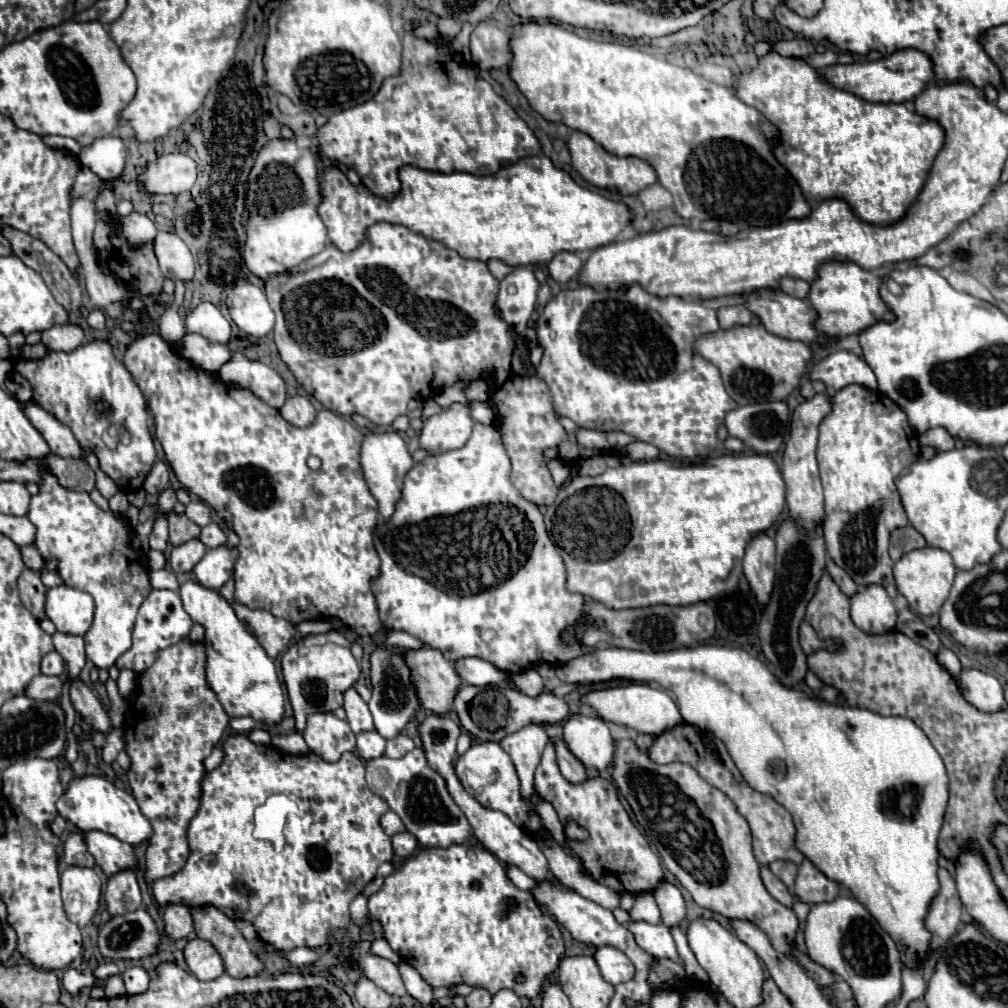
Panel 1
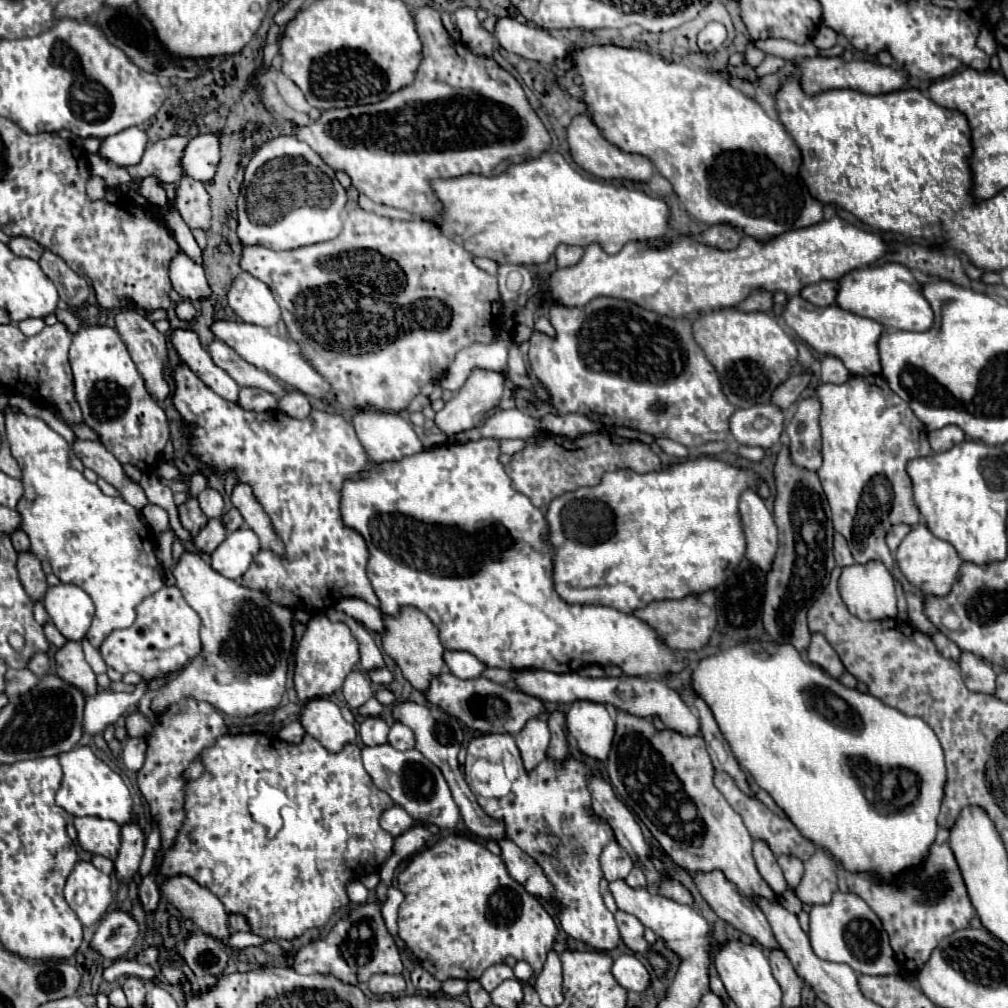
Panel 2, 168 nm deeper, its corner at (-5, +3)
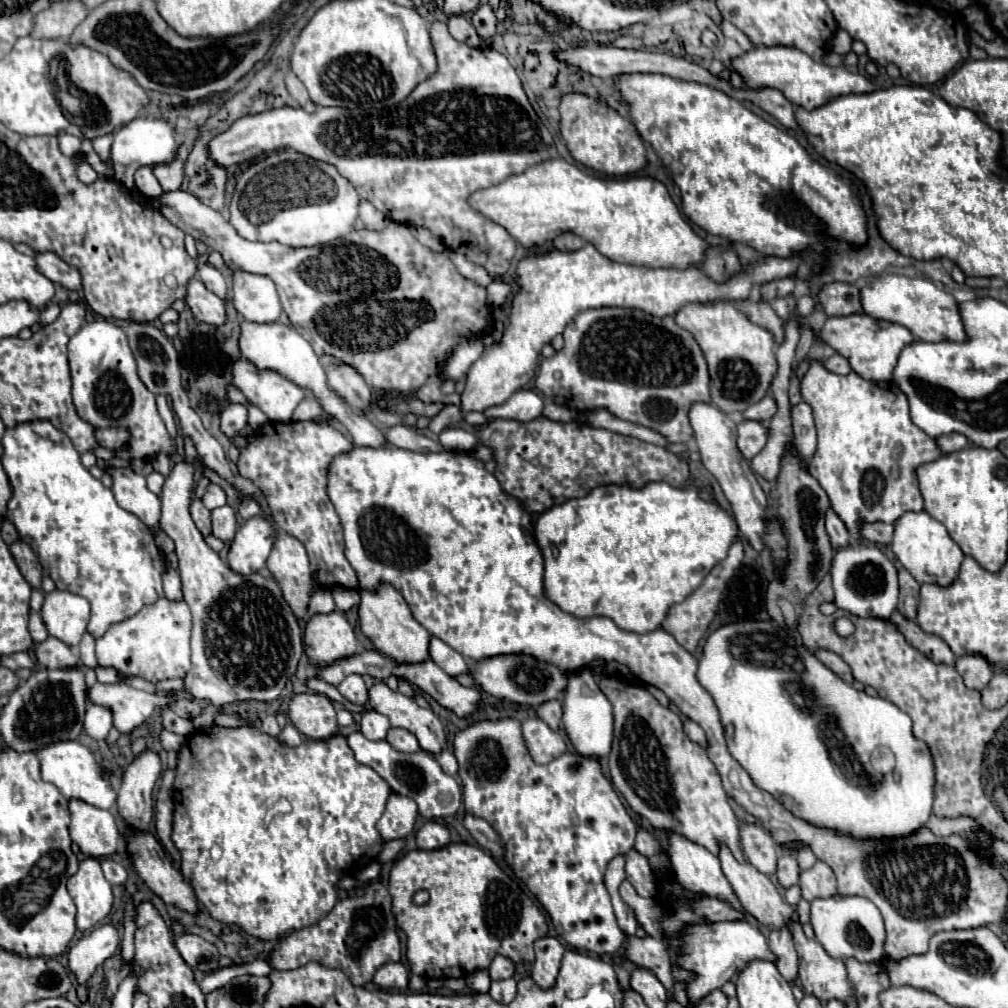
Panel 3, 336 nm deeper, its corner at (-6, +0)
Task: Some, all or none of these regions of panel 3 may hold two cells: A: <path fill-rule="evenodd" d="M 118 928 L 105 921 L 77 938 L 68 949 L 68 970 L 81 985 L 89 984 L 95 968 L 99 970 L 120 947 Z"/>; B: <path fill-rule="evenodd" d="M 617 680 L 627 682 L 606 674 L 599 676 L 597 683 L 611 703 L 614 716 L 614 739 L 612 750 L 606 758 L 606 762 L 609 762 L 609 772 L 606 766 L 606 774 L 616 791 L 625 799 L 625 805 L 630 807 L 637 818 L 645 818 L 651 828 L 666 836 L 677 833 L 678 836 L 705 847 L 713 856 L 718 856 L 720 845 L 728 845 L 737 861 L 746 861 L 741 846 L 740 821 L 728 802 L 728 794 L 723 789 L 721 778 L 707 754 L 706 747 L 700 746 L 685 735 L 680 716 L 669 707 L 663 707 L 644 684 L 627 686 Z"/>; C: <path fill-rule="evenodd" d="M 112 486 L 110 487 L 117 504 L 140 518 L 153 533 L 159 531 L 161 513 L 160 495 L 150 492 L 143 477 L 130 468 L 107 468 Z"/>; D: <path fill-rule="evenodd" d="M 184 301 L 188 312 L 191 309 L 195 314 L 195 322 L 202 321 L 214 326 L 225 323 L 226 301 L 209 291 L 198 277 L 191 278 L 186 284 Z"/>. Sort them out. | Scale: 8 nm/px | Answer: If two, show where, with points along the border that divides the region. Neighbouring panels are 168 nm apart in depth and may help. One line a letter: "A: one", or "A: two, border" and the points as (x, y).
A: one
B: one
C: one
D: one

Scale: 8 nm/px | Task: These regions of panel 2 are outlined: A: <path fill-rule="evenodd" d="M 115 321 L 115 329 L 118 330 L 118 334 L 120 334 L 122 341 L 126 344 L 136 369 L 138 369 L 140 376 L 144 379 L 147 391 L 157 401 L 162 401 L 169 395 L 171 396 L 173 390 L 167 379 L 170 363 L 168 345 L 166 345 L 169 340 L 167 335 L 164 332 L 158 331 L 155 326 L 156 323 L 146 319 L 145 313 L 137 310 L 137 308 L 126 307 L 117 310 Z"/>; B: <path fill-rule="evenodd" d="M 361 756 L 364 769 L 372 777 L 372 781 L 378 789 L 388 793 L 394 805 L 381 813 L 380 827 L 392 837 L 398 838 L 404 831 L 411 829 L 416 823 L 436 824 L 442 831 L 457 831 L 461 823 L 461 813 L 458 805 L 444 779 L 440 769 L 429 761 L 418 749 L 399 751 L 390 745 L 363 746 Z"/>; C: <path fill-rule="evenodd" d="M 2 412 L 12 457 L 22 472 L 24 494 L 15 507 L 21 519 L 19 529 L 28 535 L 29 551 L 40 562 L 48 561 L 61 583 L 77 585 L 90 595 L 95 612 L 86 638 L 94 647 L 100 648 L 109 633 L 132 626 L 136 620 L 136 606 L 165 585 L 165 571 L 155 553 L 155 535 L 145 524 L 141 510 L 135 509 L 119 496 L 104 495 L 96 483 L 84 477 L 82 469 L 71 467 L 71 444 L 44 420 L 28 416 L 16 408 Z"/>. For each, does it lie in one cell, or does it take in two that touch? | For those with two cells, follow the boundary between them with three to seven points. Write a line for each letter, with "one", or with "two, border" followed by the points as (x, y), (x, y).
A: one
B: two, border (395, 804), (399, 804), (416, 822)
C: one

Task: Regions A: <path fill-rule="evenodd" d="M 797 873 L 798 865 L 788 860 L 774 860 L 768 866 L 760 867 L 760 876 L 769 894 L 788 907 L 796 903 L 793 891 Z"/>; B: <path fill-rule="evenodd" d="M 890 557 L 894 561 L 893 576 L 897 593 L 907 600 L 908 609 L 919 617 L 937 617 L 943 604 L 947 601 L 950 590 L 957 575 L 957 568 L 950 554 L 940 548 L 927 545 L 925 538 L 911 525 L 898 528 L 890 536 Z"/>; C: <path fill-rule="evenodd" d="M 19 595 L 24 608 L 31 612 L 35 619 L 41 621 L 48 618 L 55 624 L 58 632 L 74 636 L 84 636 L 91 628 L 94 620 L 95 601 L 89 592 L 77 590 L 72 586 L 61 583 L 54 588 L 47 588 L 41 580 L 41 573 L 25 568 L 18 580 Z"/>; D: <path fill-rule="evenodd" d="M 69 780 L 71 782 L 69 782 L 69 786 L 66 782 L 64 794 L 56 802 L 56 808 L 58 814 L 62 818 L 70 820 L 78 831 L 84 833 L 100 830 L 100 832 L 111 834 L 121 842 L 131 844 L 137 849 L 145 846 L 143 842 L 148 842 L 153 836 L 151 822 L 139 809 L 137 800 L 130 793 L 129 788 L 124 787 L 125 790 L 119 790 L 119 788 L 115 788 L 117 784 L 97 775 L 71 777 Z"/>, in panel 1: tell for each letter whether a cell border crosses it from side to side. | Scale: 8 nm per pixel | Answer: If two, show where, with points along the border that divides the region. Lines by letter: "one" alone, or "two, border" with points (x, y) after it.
A: two, border (768, 866), (779, 879), (792, 892)
B: two, border (928, 545), (908, 551), (894, 562)
C: two, border (48, 589), (45, 592), (44, 601), (46, 617)
D: one

